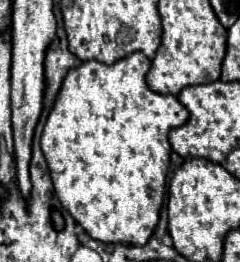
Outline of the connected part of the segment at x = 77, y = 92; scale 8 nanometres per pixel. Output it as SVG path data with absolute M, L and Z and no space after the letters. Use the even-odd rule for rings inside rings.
M141 52L125 56L111 66L97 60L81 62L63 78L61 90L43 128L41 150L51 172L55 196L75 222L99 242L127 242L143 246L153 236L159 222L159 208L165 198L169 170L171 146L167 134L189 118L187 108L175 96L149 90L145 84L149 68L151 60Z

